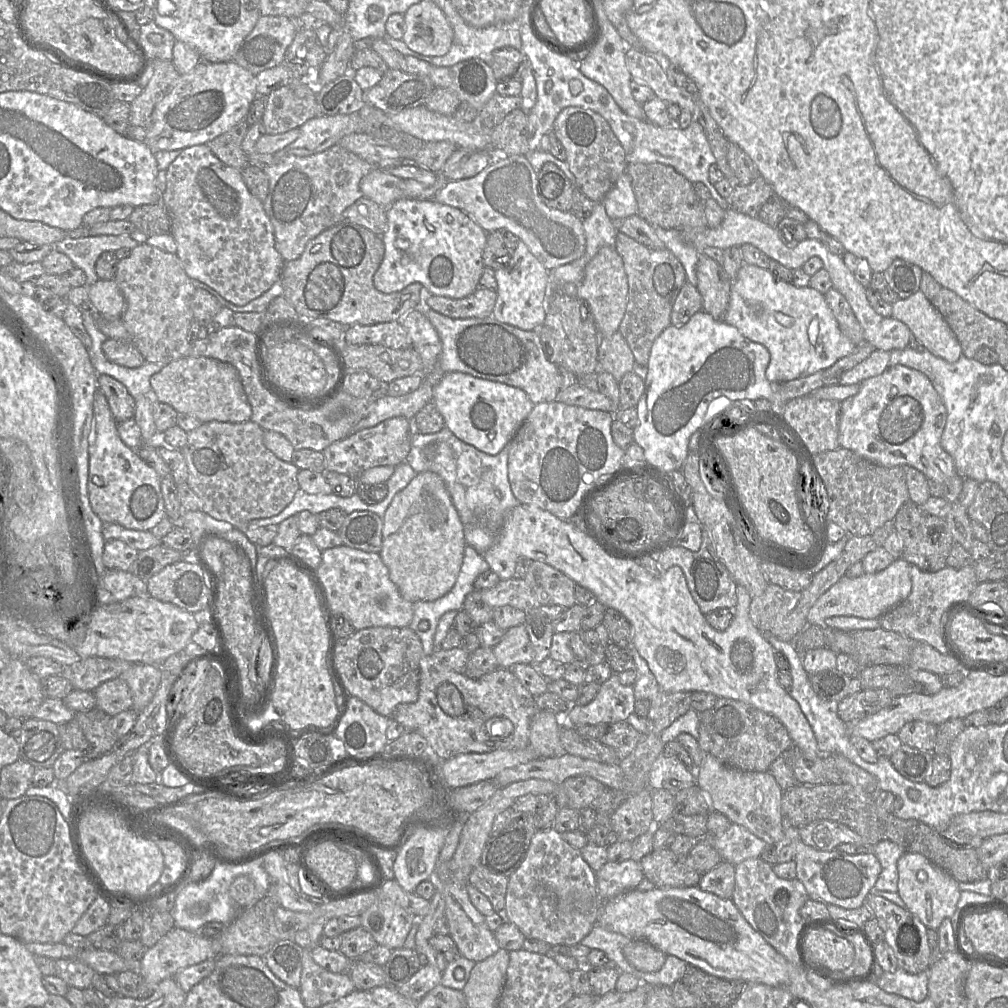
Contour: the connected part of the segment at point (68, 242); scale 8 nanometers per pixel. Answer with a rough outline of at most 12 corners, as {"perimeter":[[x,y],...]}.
{"perimeter":[[147,236],[65,237],[54,249],[86,275],[85,286],[99,279],[95,264],[103,252],[133,249]]}

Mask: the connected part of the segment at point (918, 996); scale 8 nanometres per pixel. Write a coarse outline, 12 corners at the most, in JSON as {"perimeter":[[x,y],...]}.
{"perimeter":[[928,970],[884,972],[875,984],[887,993],[922,1002]]}

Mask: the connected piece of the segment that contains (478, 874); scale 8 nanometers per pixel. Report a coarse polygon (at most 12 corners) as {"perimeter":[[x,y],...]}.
{"perimeter":[[480,863],[469,884],[489,899],[495,912],[505,909],[508,877]]}

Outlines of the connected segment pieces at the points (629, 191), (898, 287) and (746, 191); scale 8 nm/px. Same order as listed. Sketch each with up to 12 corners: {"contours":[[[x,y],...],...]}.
{"contours":[[[624,172],[601,202],[613,222],[637,214],[631,178]],[[903,259],[886,271],[900,299],[920,290],[923,270]],[[761,176],[738,184],[728,201],[739,213],[757,217],[773,195]]]}

